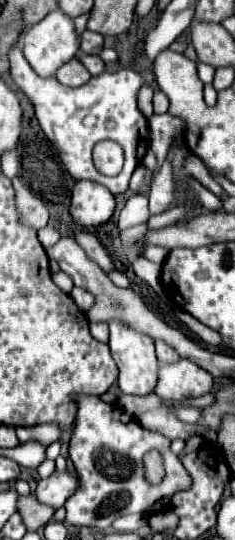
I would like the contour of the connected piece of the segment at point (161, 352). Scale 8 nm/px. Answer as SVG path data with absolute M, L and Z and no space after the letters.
M157 340L155 346L157 346L157 358L159 358L161 364L173 364L173 362L179 360L179 354L171 346L167 346L165 342Z

